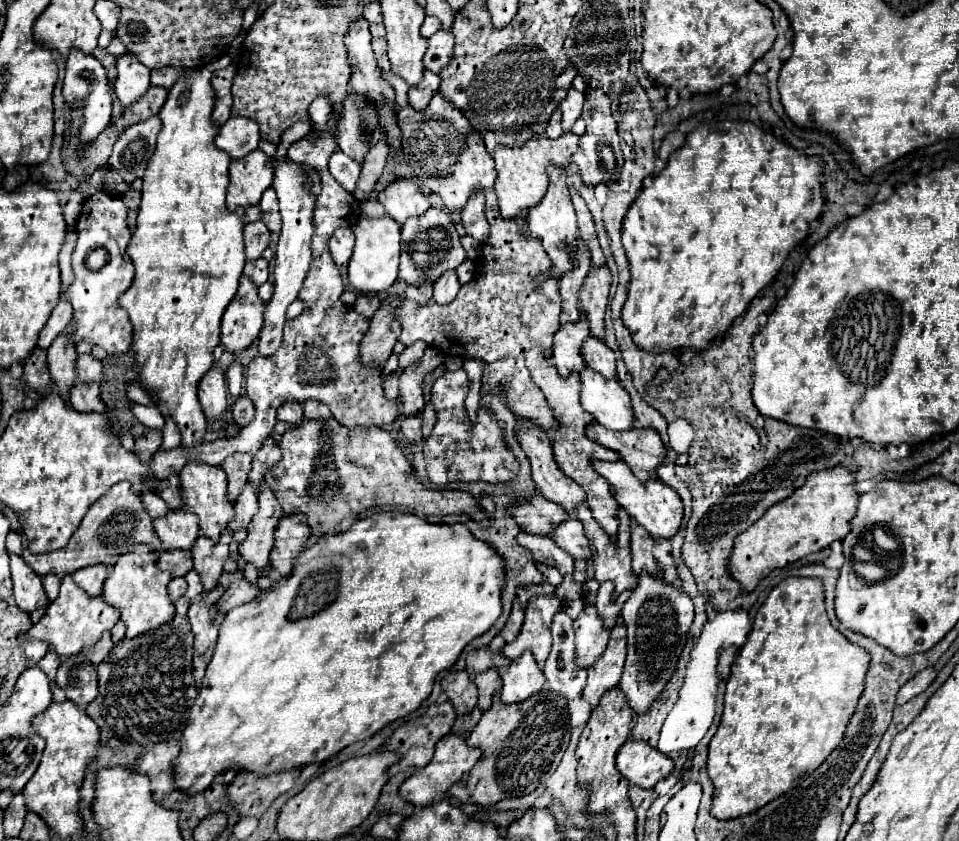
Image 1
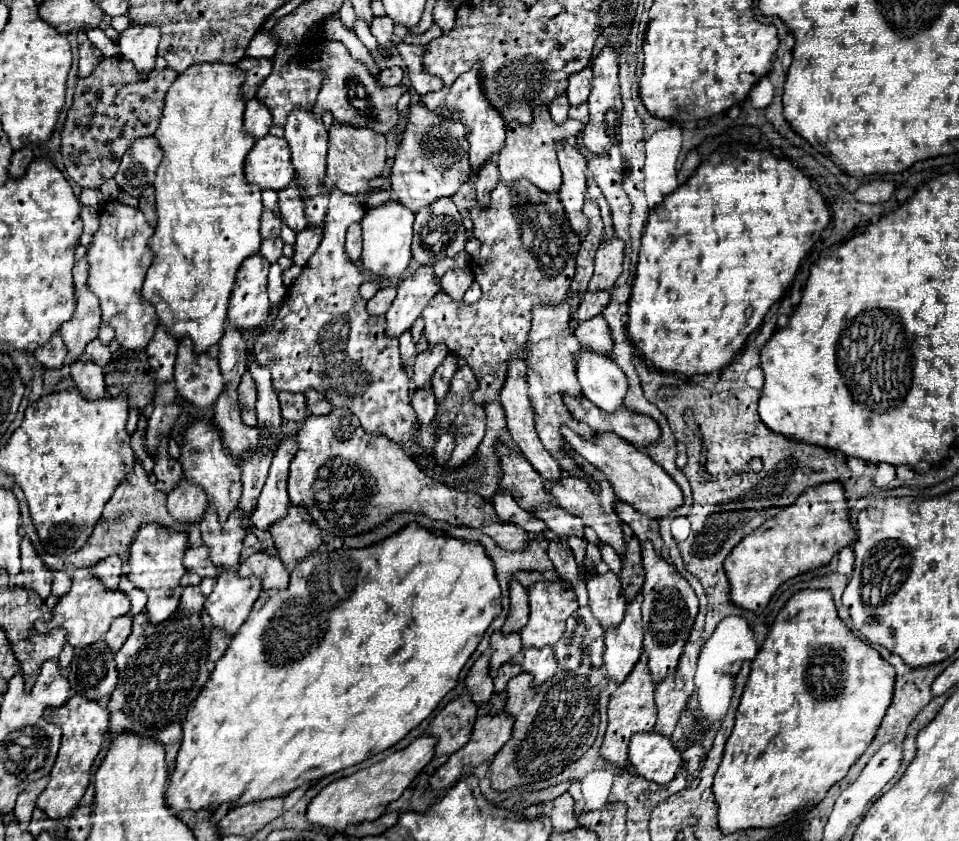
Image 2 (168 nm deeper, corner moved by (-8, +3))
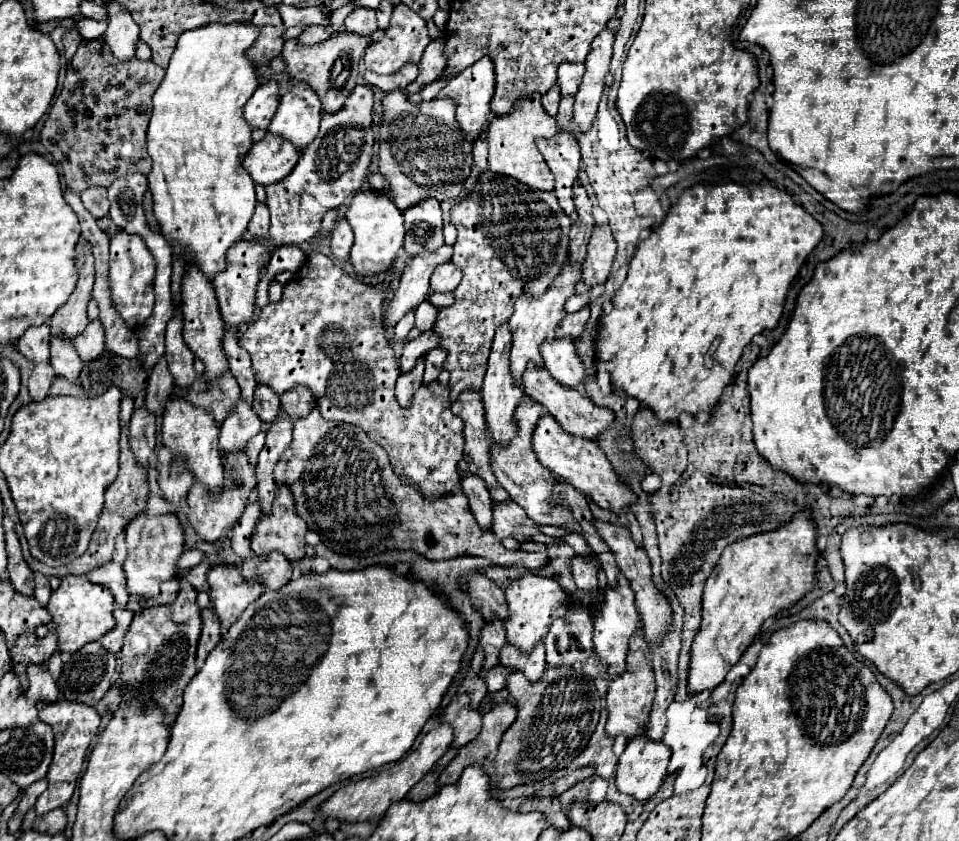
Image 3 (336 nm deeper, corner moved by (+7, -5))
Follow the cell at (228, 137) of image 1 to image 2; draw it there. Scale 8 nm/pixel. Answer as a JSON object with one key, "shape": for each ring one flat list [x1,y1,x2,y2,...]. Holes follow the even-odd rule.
{"shape":[[250,99,246,103,246,113,244,113,244,129,254,135,256,139,268,135,268,129,272,127,272,113,268,107,264,107,262,101]]}

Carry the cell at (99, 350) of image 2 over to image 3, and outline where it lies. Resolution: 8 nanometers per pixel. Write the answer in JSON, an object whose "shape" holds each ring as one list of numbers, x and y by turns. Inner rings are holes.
{"shape":[[93,321,85,327,85,331,75,339,75,349,77,349,77,355,83,359,83,361,89,361,89,359,97,359,103,351,103,343,105,343,105,337,103,337,103,327,99,321]]}

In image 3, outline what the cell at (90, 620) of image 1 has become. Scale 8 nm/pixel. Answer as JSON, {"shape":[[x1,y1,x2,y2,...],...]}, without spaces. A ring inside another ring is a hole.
{"shape":[[67,575,61,579,61,585,57,591,53,591,49,605,47,605,49,615,53,621,49,625,37,627,35,635,41,639,47,635,47,631,57,633,59,649,61,651,79,651,85,643,97,641,101,635,105,635,109,629,115,627,115,617,113,617,113,595,109,589,101,585,93,585,87,577,77,577,77,575]]}

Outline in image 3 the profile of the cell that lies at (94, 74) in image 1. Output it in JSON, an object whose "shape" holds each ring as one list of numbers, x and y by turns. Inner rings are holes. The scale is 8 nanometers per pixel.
{"shape":[[67,31,67,33,65,33,65,37,63,37,63,47,68,61,75,55,79,41,81,41,79,31]]}

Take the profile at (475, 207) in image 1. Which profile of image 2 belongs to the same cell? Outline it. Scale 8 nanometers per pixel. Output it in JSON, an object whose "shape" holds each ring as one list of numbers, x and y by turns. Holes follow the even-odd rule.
{"shape":[[496,157,488,159,480,173,476,175,476,199,478,203,488,203,492,189,500,183,498,179,498,167,496,167]]}

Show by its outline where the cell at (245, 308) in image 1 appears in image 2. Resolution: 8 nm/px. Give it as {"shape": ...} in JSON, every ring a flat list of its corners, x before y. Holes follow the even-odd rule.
{"shape":[[252,255,240,265,236,283,230,295,228,321,240,329,252,329,266,321,270,313,270,301,266,293,266,275,270,263,260,255]]}

